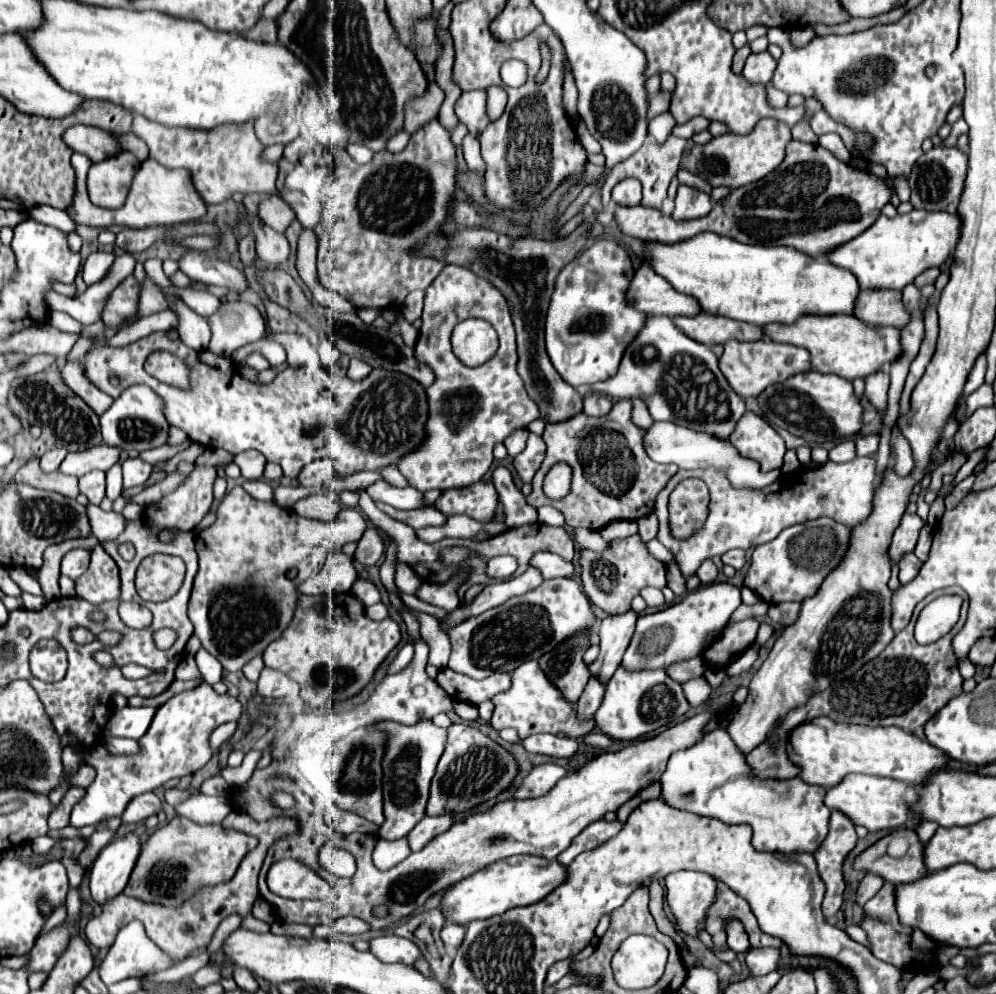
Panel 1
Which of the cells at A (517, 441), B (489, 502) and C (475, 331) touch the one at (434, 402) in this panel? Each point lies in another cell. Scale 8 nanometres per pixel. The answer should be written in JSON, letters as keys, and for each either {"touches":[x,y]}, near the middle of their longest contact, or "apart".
{"A":{"touches":[512,432]},"B":{"touches":[462,486]},"C":{"touches":[492,328]}}

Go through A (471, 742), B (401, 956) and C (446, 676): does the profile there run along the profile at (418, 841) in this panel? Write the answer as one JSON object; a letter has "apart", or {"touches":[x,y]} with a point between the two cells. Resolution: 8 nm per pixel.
{"A":{"touches":[442,813]},"B":"apart","C":"apart"}

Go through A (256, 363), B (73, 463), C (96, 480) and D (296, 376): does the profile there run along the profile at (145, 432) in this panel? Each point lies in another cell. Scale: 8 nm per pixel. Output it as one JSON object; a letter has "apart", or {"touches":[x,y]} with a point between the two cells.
{"A":"apart","B":{"touches":[113,446]},"C":"apart","D":{"touches":[154,392]}}

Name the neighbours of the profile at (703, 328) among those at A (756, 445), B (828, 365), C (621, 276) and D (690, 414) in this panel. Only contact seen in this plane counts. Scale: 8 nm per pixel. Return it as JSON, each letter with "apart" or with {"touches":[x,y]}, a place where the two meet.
{"A":"apart","B":{"touches":[762,332]},"C":"apart","D":{"touches":[687,336]}}

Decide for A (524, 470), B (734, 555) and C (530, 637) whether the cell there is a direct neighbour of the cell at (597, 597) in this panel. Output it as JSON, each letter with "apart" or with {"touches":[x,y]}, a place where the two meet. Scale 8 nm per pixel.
{"A":"apart","B":"apart","C":{"touches":[587,595]}}

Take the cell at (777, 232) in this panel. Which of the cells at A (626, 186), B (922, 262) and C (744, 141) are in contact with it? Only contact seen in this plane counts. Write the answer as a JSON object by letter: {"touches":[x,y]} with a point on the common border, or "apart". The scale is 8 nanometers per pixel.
{"A":{"touches":[627,206]},"B":{"touches":[852,238]},"C":{"touches":[767,174]}}

